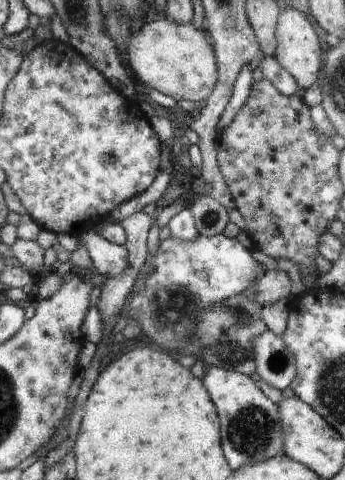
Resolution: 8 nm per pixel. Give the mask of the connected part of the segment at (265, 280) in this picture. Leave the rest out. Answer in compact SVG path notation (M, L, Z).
M266 270L254 287L254 293L249 297L256 297L256 303L262 306L272 305L278 299L288 298L292 289L290 277L283 270Z

